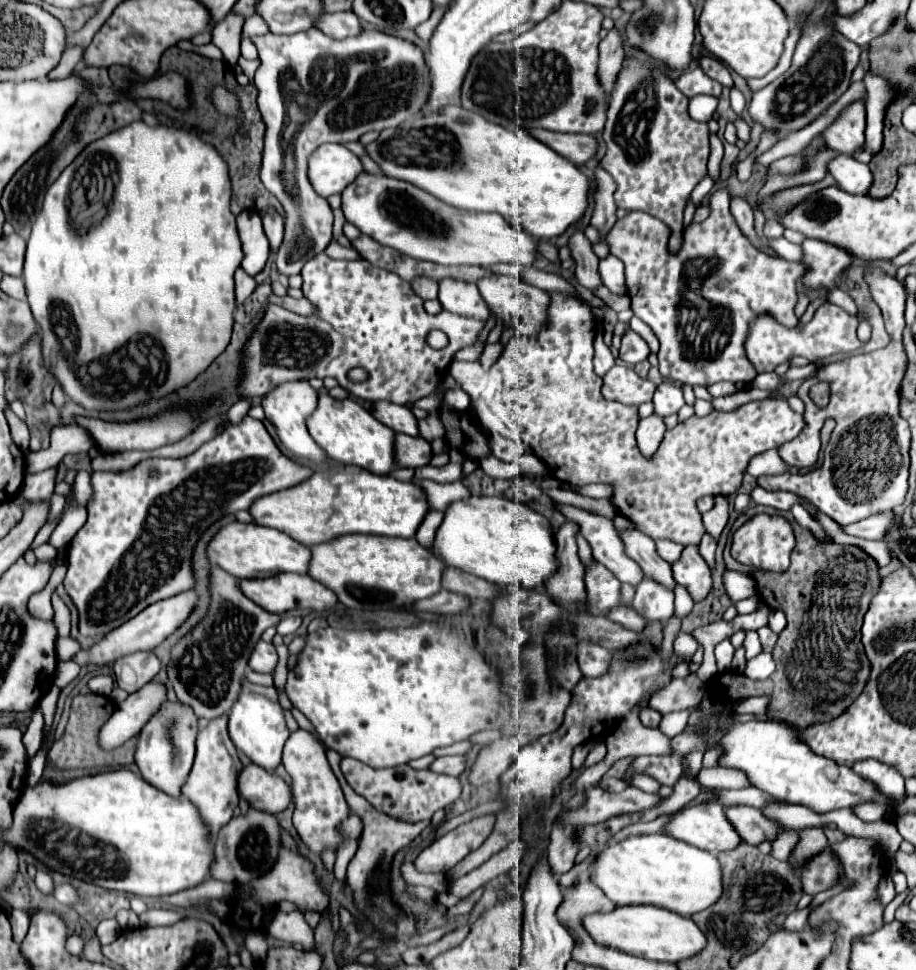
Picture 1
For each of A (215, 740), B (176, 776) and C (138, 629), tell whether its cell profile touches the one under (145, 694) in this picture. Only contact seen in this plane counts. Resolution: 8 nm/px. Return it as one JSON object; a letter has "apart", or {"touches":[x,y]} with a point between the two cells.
{"A":"apart","B":{"touches":[150,717]},"C":"apart"}

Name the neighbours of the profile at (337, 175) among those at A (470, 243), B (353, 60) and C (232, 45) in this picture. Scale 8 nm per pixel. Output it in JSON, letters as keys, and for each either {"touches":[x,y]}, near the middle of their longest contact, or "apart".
{"A":{"touches":[351,182]},"B":{"touches":[307,167]},"C":"apart"}

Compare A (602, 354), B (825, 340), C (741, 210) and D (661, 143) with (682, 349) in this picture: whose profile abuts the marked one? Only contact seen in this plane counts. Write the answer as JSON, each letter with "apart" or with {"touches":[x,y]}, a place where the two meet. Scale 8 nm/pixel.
{"A":"apart","B":{"touches":[747,334]},"C":{"touches":[746,235]},"D":{"touches":[667,225]}}

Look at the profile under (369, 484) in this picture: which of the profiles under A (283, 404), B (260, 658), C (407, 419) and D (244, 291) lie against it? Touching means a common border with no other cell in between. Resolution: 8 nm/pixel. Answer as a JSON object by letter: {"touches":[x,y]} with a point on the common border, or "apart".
{"A":{"touches":[322,466]},"B":"apart","C":"apart","D":"apart"}

